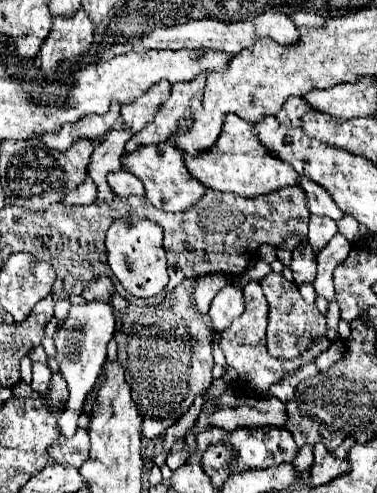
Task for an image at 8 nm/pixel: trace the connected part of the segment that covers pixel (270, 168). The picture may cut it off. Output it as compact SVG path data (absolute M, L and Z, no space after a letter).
M228 114L224 118L222 132L212 148L204 150L194 158L190 154L182 154L182 158L188 172L206 188L220 192L234 192L244 198L254 198L260 194L268 194L298 184L298 174L294 174L294 170L290 170L290 166L286 166L284 162L278 162L278 158L270 158L270 154L262 150L258 138L254 138L254 130L250 130L250 122L234 114Z

